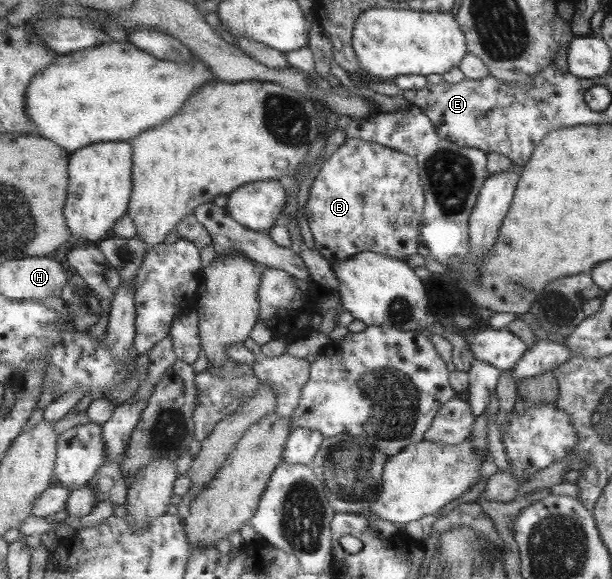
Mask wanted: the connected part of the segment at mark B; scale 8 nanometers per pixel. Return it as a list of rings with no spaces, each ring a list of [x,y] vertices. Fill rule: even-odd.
[[[351,138],[325,161],[310,187],[305,206],[307,222],[315,248],[331,263],[372,251],[408,261],[421,245],[422,221],[425,217],[426,196],[423,191],[418,159],[385,147],[371,139]]]

